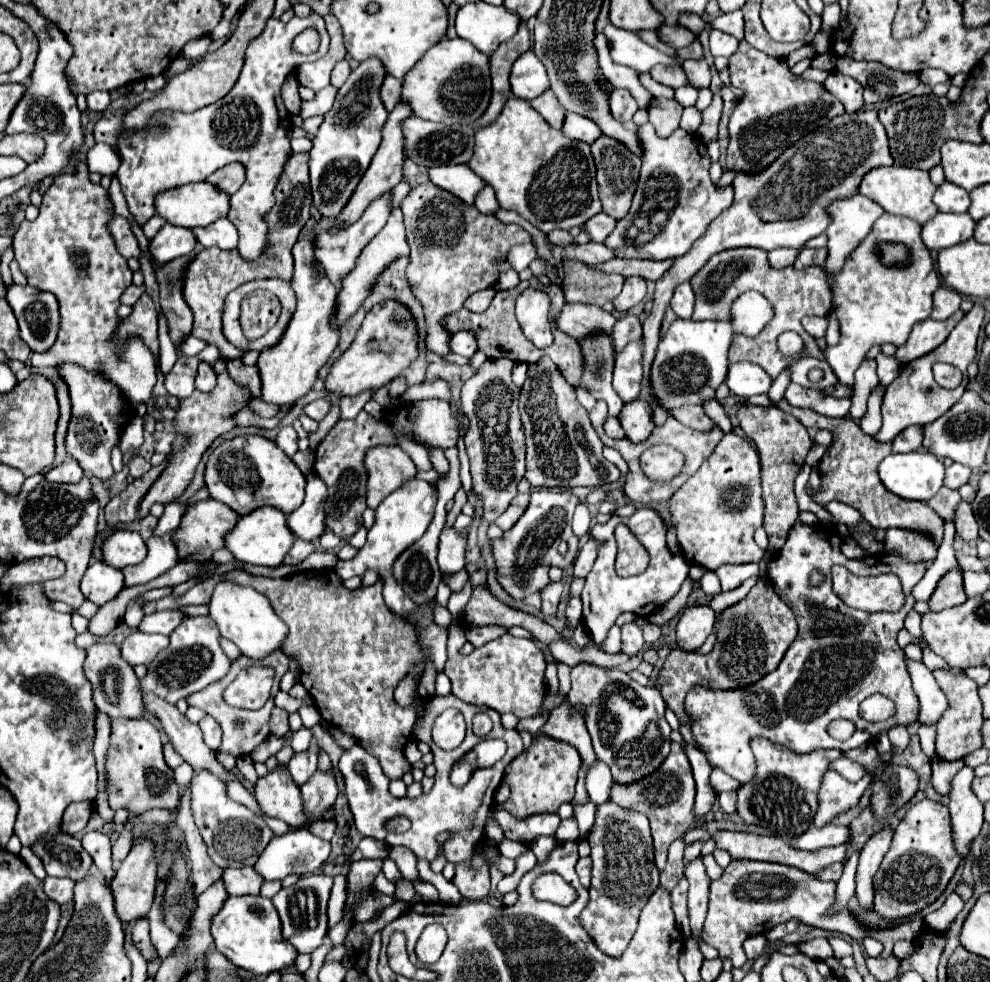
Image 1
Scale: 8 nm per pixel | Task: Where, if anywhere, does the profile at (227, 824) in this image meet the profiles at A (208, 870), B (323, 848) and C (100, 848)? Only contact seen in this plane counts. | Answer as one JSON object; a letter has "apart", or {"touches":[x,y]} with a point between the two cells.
{"A":{"touches":[200,832]},"B":{"touches":[263,849]},"C":"apart"}

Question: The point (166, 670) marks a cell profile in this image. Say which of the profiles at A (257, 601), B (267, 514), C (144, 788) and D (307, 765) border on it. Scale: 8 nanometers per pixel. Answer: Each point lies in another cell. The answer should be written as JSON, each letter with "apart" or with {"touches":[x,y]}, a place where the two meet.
{"A":{"touches":[216,624]},"B":"apart","C":"apart","D":"apart"}

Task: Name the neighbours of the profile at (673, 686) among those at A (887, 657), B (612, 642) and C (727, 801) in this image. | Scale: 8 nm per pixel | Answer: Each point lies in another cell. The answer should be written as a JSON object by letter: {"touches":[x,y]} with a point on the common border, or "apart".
{"A":{"touches":[761,677]},"B":"apart","C":"apart"}

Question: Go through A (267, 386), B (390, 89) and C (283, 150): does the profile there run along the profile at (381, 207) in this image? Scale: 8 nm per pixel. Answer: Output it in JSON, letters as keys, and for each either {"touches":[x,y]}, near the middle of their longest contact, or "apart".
{"A":{"touches":[313,251]},"B":"apart","C":"apart"}

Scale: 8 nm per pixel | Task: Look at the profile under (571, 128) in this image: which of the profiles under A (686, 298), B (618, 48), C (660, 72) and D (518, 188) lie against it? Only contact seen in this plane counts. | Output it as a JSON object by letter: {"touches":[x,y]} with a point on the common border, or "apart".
{"A":"apart","B":"apart","C":"apart","D":{"touches":[574,139]}}

